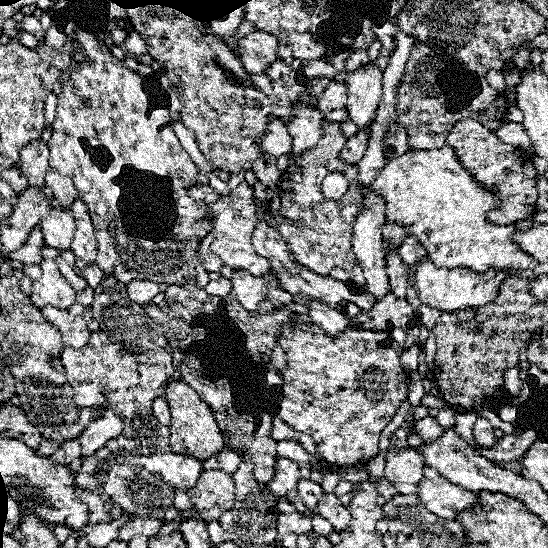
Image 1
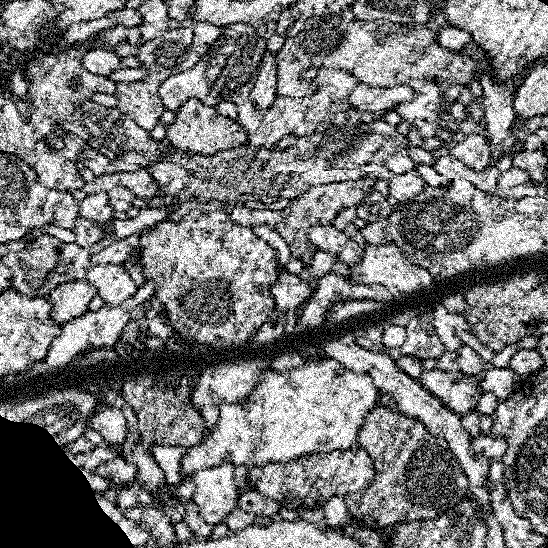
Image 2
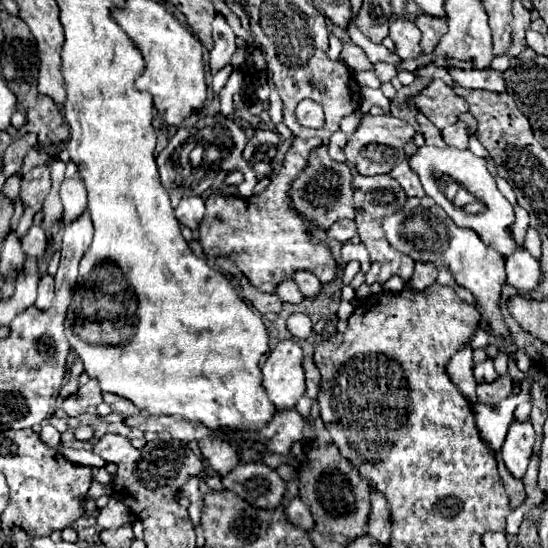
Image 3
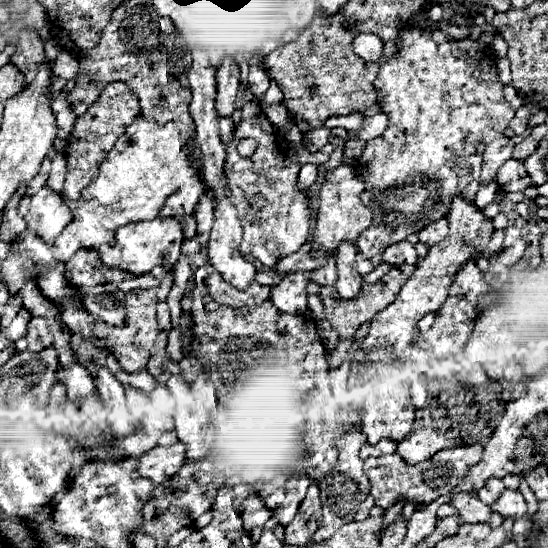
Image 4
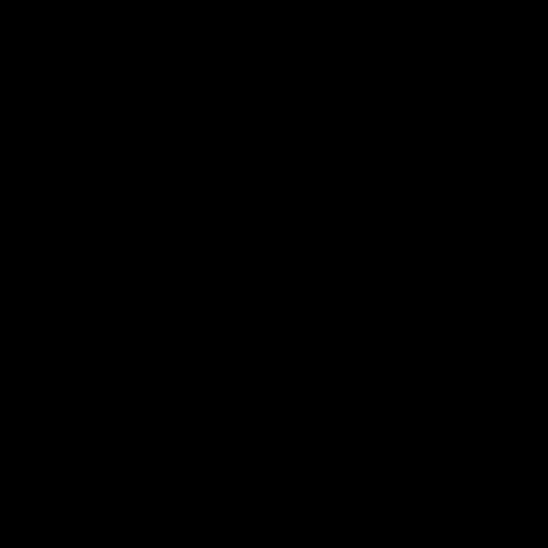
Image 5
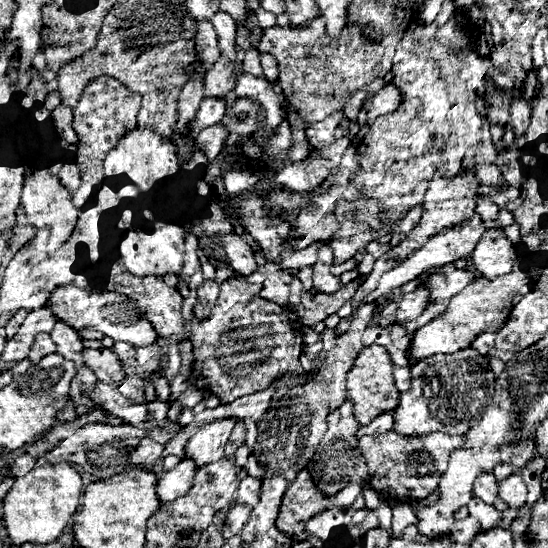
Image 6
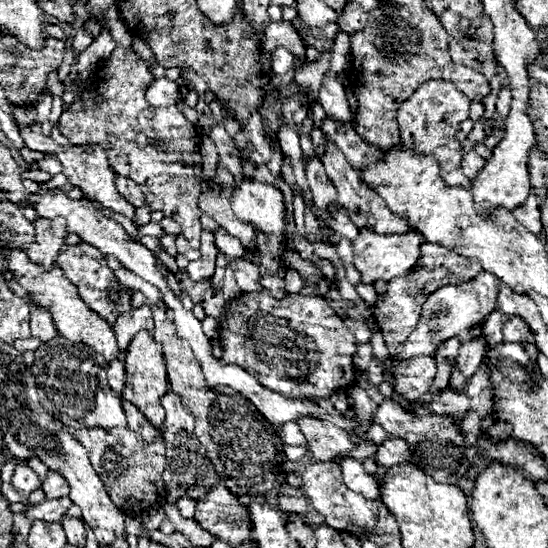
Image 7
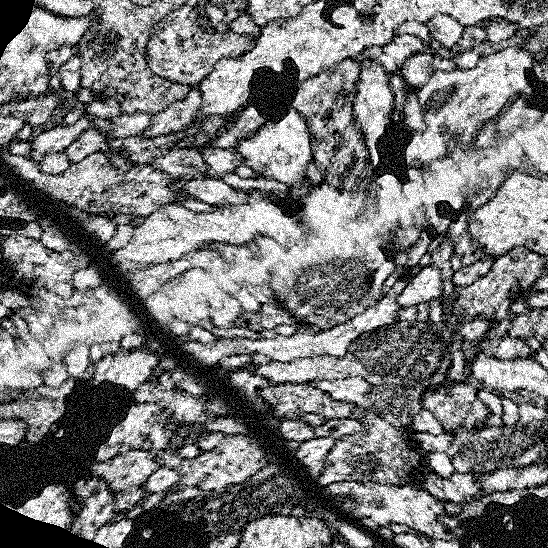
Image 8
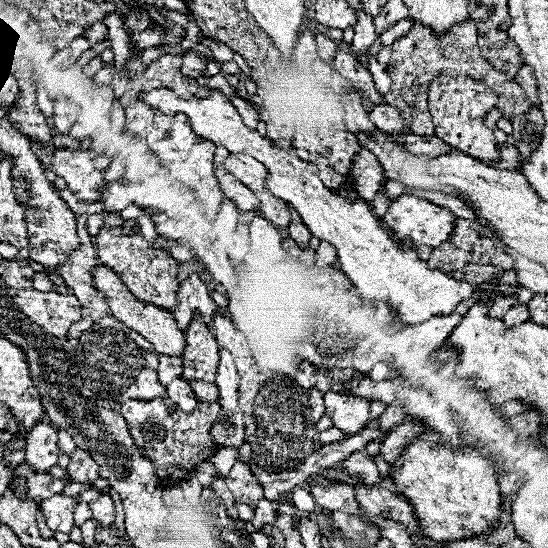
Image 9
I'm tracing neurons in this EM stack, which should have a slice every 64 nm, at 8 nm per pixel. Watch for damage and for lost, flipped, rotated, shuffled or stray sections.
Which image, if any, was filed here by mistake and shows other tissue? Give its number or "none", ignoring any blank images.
3

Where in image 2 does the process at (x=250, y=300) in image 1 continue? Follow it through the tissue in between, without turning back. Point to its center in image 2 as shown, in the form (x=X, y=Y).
(x=330, y=240)

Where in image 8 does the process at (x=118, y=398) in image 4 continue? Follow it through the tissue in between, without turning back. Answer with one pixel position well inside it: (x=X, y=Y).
(x=412, y=109)

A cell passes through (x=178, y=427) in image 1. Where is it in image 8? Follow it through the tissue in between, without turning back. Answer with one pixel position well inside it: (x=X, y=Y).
(x=300, y=400)

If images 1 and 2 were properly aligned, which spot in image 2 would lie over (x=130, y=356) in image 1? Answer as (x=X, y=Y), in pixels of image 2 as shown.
(x=310, y=129)

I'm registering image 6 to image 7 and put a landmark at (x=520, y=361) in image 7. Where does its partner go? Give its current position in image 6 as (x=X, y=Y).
(x=44, y=366)

